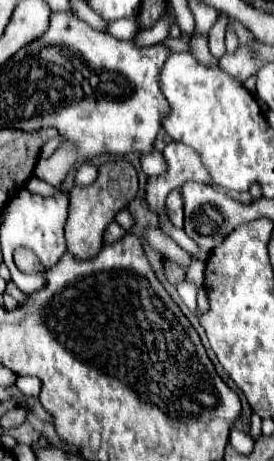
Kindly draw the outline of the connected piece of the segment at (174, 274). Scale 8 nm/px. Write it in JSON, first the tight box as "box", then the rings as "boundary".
{"box":[162,259,186,285],"boundary":[[[164,259],[164,261],[162,261],[162,267],[164,267],[166,279],[168,279],[172,285],[178,285],[178,283],[184,279],[184,275],[186,275],[186,271],[184,271],[178,263],[174,263],[174,261]]]}

